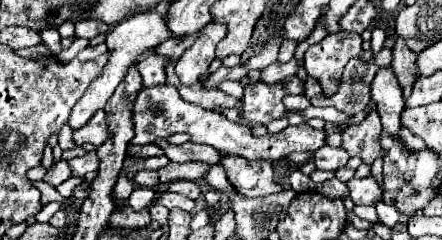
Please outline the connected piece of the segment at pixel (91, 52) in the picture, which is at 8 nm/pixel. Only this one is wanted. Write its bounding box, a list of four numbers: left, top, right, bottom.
[77,42,107,62]

